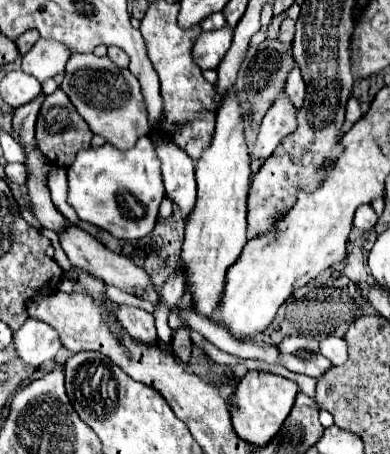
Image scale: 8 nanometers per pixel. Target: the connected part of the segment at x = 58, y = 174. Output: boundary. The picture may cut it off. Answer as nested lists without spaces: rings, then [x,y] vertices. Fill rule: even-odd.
[[[50,168],[48,186],[50,186],[50,194],[52,194],[52,200],[54,200],[54,206],[66,216],[66,220],[70,224],[78,224],[80,222],[78,214],[66,202],[66,170]]]

